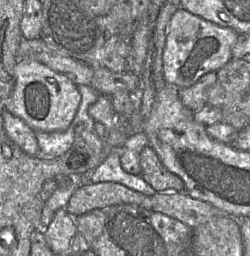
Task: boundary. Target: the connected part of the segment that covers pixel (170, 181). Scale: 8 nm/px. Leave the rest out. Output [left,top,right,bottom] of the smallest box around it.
[140,146,185,192]

